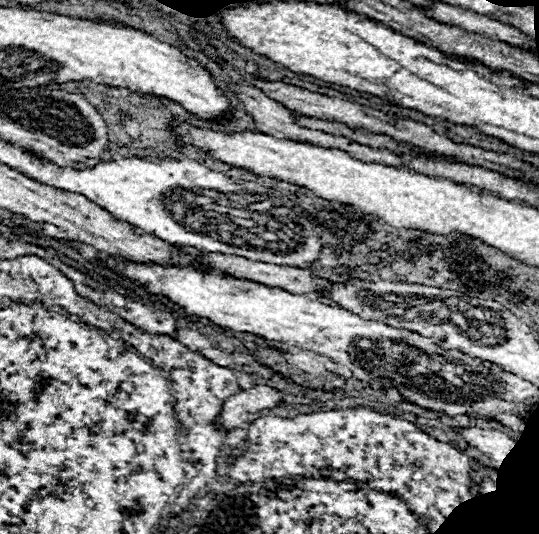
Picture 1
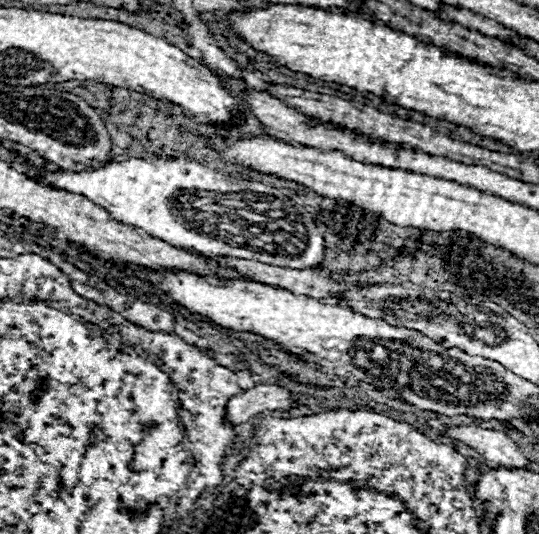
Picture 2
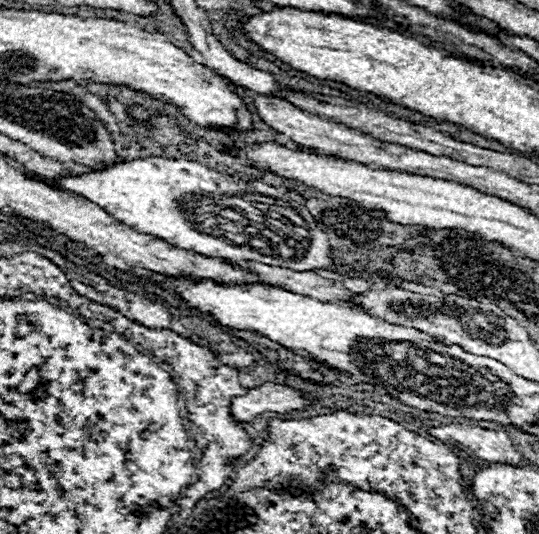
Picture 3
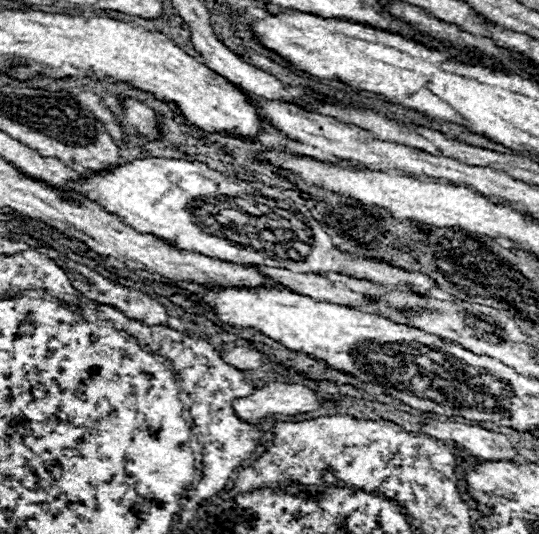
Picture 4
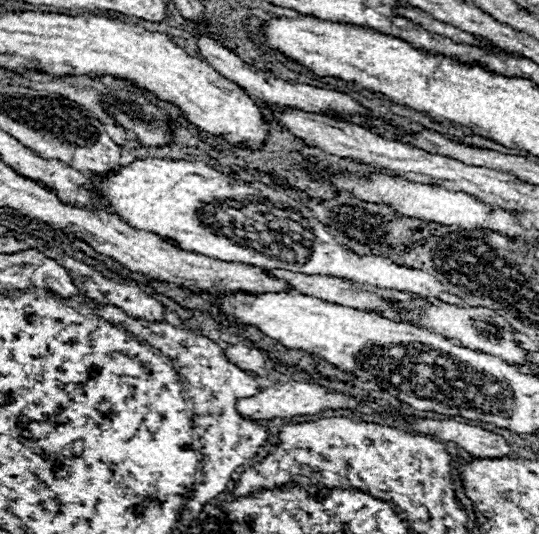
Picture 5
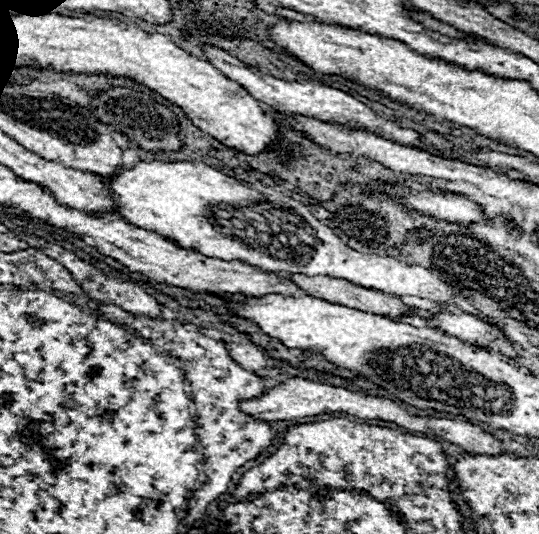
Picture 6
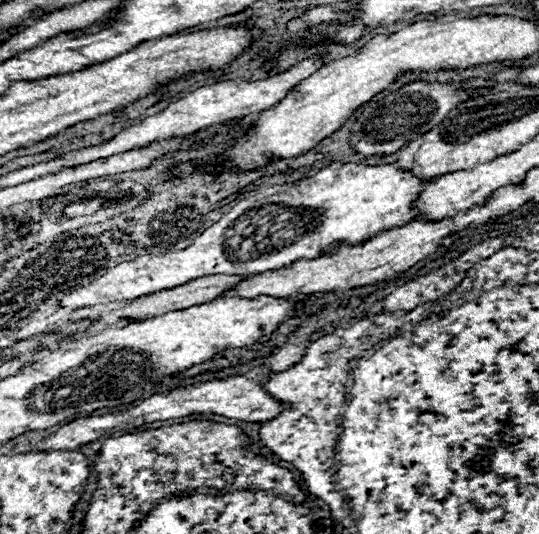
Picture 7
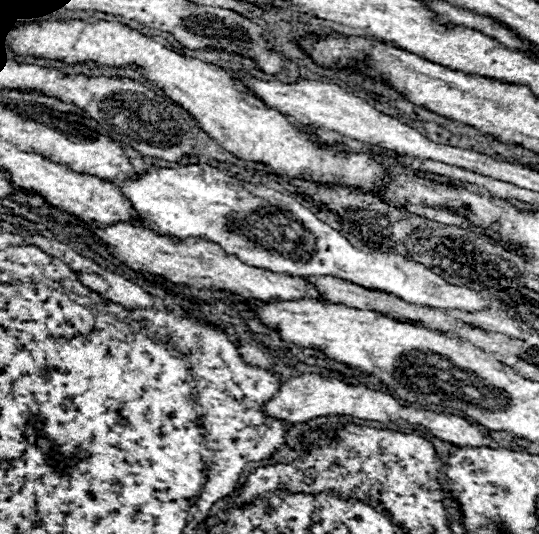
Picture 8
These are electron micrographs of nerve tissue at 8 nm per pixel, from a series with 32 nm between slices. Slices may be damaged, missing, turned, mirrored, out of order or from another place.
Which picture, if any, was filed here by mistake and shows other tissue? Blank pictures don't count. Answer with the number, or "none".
none

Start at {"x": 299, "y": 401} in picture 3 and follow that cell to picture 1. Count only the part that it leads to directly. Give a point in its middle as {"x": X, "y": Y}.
{"x": 238, "y": 408}

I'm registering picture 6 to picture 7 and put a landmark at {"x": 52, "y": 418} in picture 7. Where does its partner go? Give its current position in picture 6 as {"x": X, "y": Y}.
{"x": 486, "y": 418}

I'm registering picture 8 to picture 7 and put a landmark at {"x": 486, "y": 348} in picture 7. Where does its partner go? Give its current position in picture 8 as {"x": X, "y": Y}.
{"x": 52, "y": 348}

